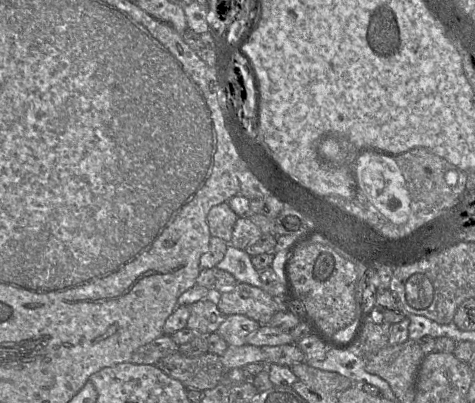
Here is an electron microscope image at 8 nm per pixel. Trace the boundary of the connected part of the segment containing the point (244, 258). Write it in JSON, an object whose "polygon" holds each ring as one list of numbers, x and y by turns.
{"polygon":[[228,245,224,258,214,269,229,272,235,277,238,283,246,283,262,288,259,271,253,266,251,258,245,250]]}

